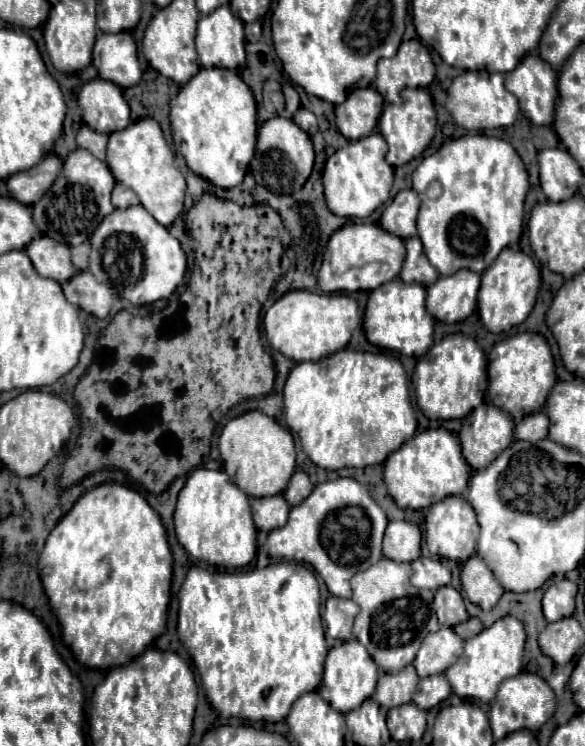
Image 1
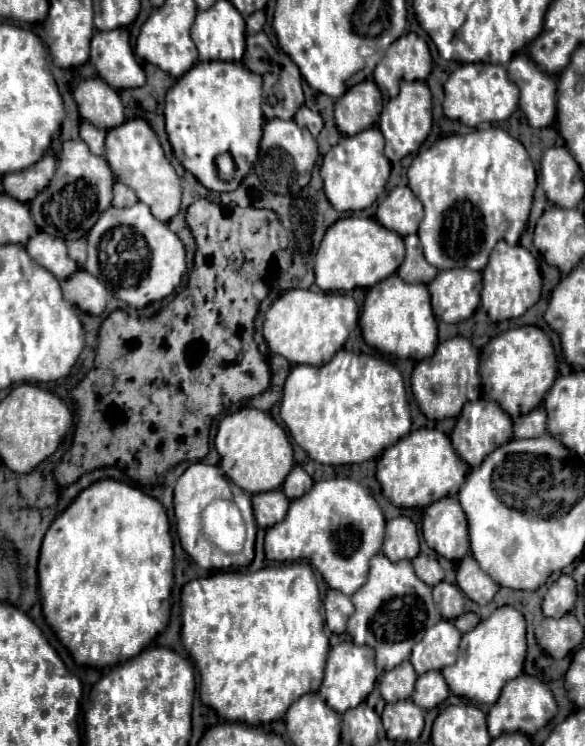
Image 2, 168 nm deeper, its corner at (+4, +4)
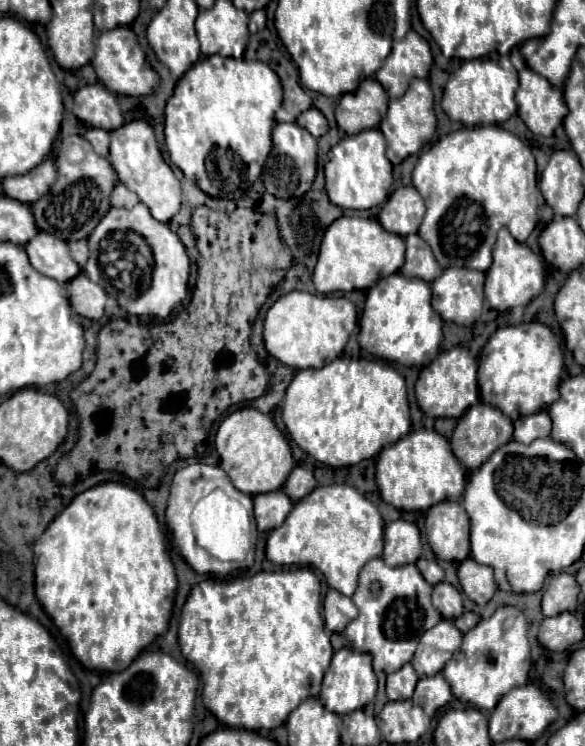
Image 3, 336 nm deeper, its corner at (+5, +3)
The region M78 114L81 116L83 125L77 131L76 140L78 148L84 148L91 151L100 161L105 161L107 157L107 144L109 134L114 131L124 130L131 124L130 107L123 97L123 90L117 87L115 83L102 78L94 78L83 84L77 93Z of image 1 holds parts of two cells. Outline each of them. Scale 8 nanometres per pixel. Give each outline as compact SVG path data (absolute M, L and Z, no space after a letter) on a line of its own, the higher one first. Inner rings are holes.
M98 77L83 84L76 100L83 124L101 134L124 130L132 122L122 88L108 80Z
M83 124L74 138L78 148L91 151L92 155L96 156L100 161L105 161L109 134L101 134L88 127L88 125Z

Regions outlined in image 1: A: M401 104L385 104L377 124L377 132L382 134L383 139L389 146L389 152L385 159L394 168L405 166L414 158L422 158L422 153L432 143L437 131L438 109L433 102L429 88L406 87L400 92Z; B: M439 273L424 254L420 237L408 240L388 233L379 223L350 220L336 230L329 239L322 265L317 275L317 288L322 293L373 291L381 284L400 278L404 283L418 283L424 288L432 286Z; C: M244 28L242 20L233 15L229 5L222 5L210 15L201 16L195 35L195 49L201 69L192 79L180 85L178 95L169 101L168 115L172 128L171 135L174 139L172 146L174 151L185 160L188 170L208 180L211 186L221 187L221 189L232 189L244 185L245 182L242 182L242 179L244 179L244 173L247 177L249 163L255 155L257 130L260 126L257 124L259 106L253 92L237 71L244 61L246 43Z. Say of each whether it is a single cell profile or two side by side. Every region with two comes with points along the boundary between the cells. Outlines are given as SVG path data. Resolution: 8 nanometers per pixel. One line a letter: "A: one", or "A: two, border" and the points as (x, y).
A: one
B: two, border (405, 240), (405, 252), (398, 273), (399, 277)
C: two, border (201, 68), (222, 66), (236, 70)

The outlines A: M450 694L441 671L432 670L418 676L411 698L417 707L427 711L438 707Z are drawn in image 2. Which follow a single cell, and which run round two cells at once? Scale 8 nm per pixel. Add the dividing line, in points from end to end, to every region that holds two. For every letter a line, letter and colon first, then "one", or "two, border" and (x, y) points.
A: one

